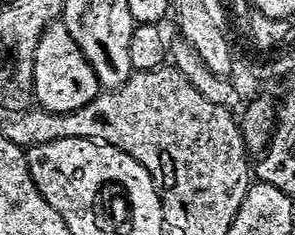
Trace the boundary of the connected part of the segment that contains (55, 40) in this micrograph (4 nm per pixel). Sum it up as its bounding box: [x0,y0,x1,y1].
[30,23,101,113]

